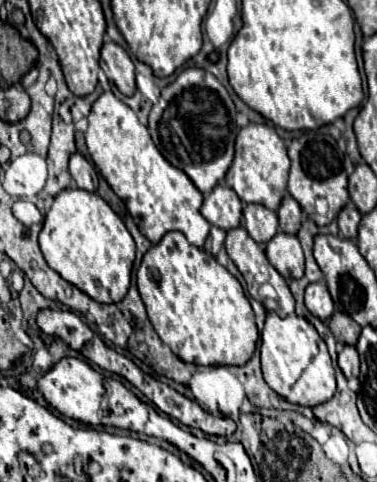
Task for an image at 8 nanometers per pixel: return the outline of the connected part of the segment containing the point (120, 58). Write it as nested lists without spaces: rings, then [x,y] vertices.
[[[107,41],[101,47],[101,59],[105,61],[107,75],[117,85],[117,89],[123,95],[133,95],[133,91],[135,91],[135,65],[133,65],[129,53],[121,45]]]

